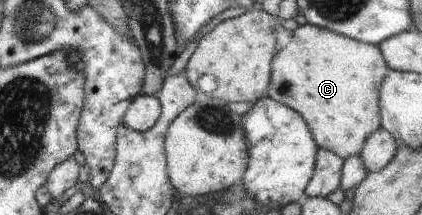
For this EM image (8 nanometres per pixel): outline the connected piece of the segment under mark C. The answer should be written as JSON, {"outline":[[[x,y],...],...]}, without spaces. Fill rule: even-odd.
{"outline":[[[300,25],[291,41],[272,61],[271,87],[266,96],[296,109],[311,128],[320,149],[329,150],[344,160],[357,157],[367,140],[382,128],[381,87],[391,68],[379,45],[354,40],[316,25]]]}

